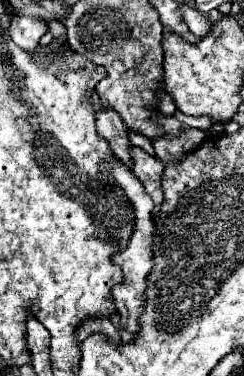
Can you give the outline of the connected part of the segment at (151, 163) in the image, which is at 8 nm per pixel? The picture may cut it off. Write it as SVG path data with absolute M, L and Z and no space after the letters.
M130 146L128 152L130 152L132 164L134 164L134 166L132 166L132 168L134 168L134 174L136 174L138 180L144 184L146 194L154 200L154 206L156 206L156 210L158 210L160 204L162 204L160 176L162 176L162 170L164 170L164 162L162 162L158 156L152 156L152 154L144 152L144 150L138 148L138 146Z

